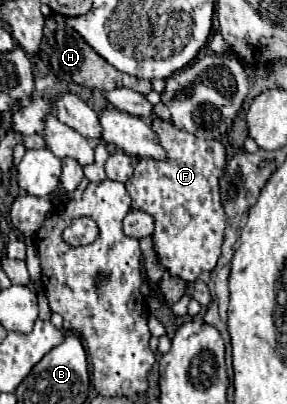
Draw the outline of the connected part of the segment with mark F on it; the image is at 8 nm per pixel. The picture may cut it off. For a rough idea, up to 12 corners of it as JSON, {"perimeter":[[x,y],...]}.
{"perimeter":[[147,118],[165,160],[125,188],[153,250],[193,284],[221,256],[227,146]]}

